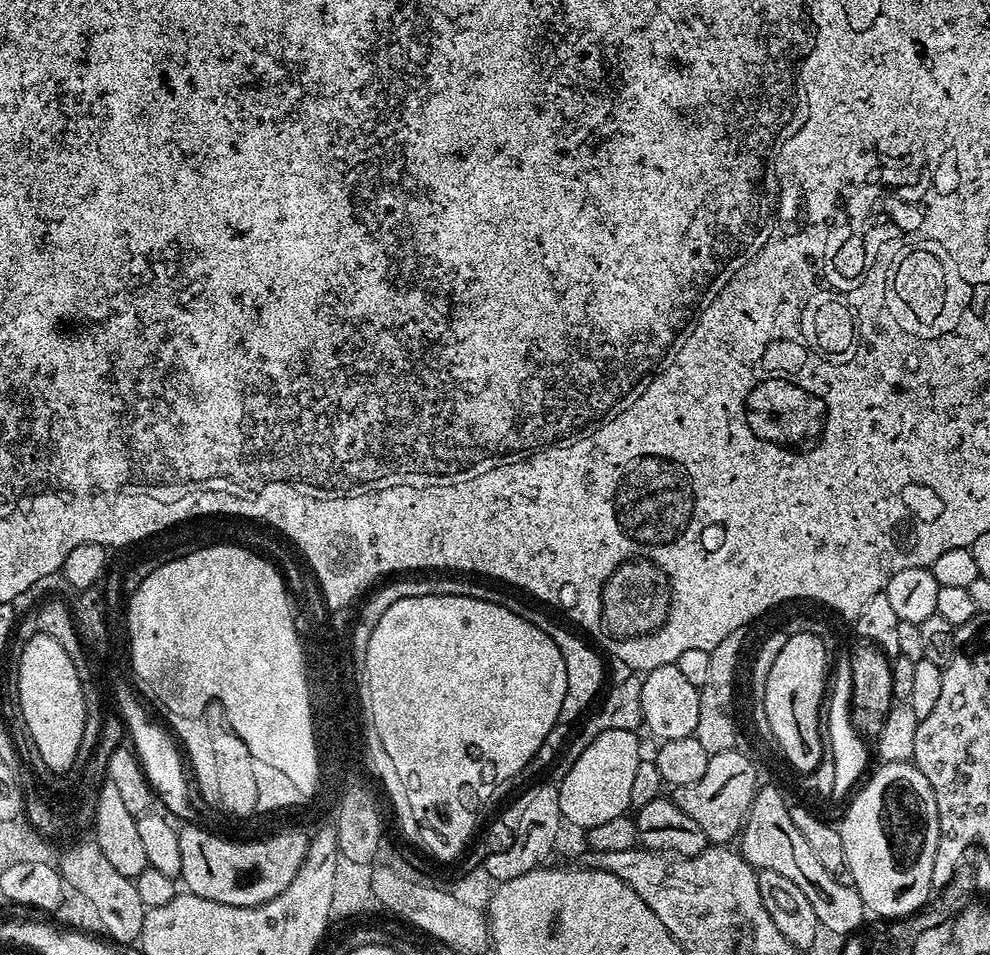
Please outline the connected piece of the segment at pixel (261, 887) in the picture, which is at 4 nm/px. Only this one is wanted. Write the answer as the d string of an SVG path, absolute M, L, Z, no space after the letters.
M184 826L177 831L178 851L182 853L182 870L179 879L193 896L210 898L214 902L225 903L226 906L254 907L265 900L274 899L289 886L291 880L298 874L300 864L307 854L309 837L300 832L280 832L269 840L252 840L249 844L239 844L236 840L223 840L204 828Z

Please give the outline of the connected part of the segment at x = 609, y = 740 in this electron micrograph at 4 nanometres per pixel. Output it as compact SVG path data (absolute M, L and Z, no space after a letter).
M606 730L586 746L586 750L575 753L572 765L568 773L558 780L560 789L560 815L565 821L577 824L581 830L587 830L598 826L602 822L610 822L610 818L618 818L629 811L630 789L633 788L634 774L642 759L640 753L640 740L636 732L630 730Z

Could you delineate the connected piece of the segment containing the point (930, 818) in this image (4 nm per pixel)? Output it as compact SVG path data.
M915 763L884 764L870 776L863 781L864 789L862 784L859 791L851 797L852 805L849 806L844 821L839 821L838 824L842 850L846 854L846 872L847 875L852 875L851 883L869 913L877 912L880 915L877 917L880 918L908 918L919 913L923 909L920 907L927 902L928 895L933 895L934 892L934 850L940 837L938 806L934 802L930 782L926 782Z

